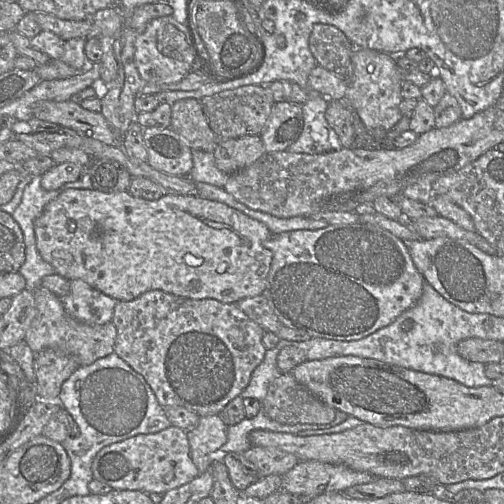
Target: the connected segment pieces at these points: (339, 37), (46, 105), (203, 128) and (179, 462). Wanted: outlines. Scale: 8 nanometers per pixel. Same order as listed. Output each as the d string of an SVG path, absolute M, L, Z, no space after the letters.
M330 24L314 25L309 48L319 66L348 81L352 76L351 57L356 47L337 27Z
M71 99L39 101L35 103L34 117L73 129L105 144L121 146L121 137L101 112L84 109Z
M186 98L175 102L172 105L170 128L182 137L192 150L213 153L218 144L200 100Z
M171 425L154 433L140 434L105 446L92 461L93 479L115 490L164 494L195 479L200 473L190 455L187 432Z

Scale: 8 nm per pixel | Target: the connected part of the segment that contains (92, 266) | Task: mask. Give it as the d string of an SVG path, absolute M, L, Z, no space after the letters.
M66 189L57 198L49 202L41 215L34 221L37 250L44 261L49 263L56 274L71 281L81 279L102 293L118 301L131 301L145 292L162 290L176 296L190 299L215 299L223 303L238 301L260 295L266 288L273 253L264 246L272 233L268 227L244 213L224 203L207 200L197 195L165 194L158 200L146 200L132 196L128 191L105 193L95 189Z

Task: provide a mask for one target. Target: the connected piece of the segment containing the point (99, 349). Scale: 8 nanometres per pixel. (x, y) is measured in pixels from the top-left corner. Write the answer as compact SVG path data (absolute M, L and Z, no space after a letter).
M43 287L34 292L34 299L36 316L24 339L34 353L51 349L74 359L79 366L87 366L114 352L117 329L112 321L95 326L79 322L65 311L58 296Z

